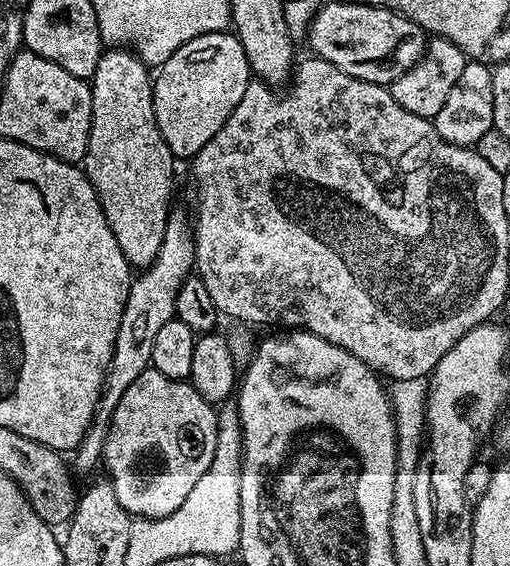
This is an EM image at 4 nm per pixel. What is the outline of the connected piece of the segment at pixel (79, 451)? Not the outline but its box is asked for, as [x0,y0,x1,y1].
[74,209,196,471]

